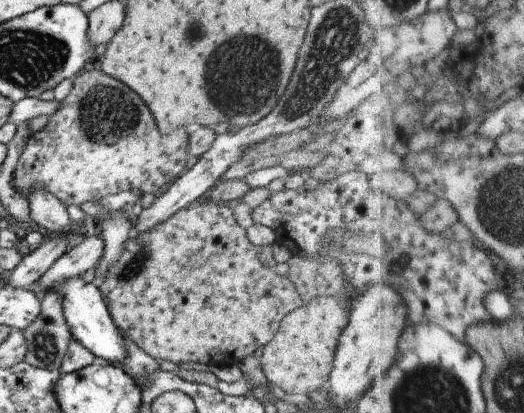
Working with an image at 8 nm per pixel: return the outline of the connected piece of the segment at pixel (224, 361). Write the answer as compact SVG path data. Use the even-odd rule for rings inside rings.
M201 199L189 204L186 208L180 209L180 211L176 212L176 215L172 215L164 223L158 223L150 231L132 234L131 238L126 241L126 245L122 249L122 255L120 255L118 261L108 269L106 279L95 282L95 284L105 299L116 327L130 341L134 341L144 353L147 353L159 362L172 361L172 363L176 364L195 363L209 367L225 366L228 364L239 365L243 359L251 356L256 349L265 347L267 343L270 343L274 339L274 335L276 335L280 322L284 317L304 304L294 283L286 276L276 274L273 265L264 266L258 260L257 254L256 246L248 241L246 230L238 225L233 208L229 207L228 204L218 204L210 199Z

